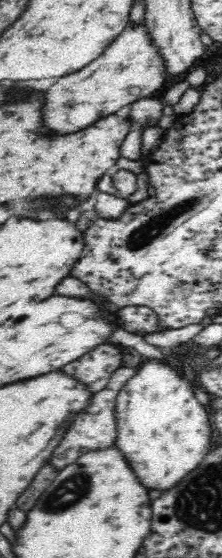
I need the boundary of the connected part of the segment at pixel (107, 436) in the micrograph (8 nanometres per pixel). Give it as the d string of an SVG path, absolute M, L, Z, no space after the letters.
M121 366L115 370L110 377L107 387L104 387L101 391L98 391L93 397L93 403L91 407L87 407L87 411L78 413L72 419L70 426L67 428L67 433L63 439L63 445L55 449L55 455L51 459L51 465L61 471L63 467L71 465L79 455L87 453L87 451L97 451L97 449L103 449L103 447L111 447L111 444L115 444L117 440L117 420L115 415L116 408L116 395L119 390L125 385L126 381L133 377L136 368L125 368Z

